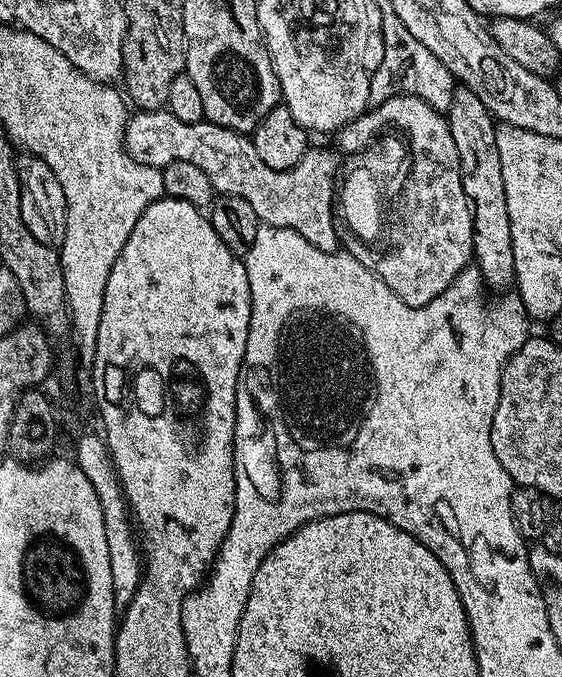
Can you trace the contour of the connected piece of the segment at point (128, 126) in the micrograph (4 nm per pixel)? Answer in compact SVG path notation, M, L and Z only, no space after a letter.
M164 108L156 111L137 109L125 124L124 143L135 161L153 168L163 169L172 162L189 162L201 167L215 193L244 198L252 205L259 221L264 217L264 168L268 166L261 161L247 135L205 120L182 122Z

